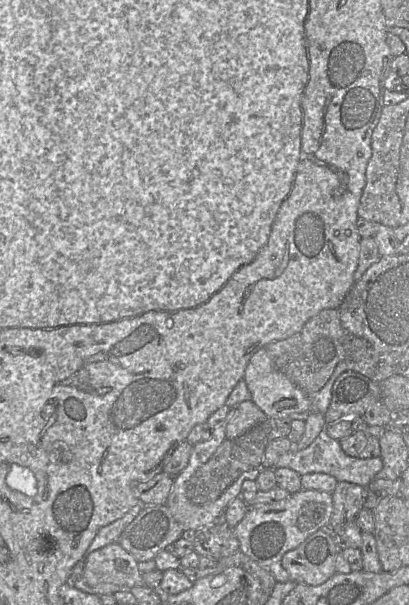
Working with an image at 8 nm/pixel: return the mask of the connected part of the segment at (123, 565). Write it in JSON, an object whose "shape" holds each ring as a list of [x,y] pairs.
{"shape":[[[119,543],[92,551],[85,562],[84,578],[91,586],[115,584],[129,588],[145,586],[138,562]]]}

